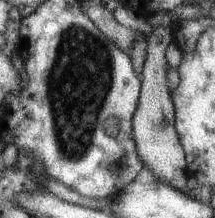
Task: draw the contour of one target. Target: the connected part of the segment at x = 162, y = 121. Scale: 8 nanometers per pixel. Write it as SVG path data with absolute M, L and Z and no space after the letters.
M173 26L153 27L147 35L147 54L142 70L142 89L138 99L138 111L132 117L134 139L139 157L143 165L151 169L156 181L169 182L174 188L187 191L186 181L189 179L189 162L182 146L176 123L173 102L167 89L167 59L165 49L174 41Z

